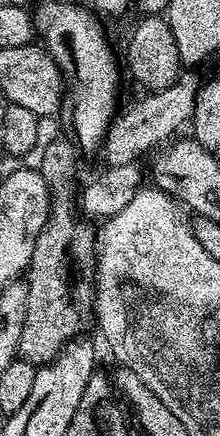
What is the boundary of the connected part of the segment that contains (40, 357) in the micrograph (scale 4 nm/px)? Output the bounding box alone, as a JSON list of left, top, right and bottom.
[19,139,97,366]

